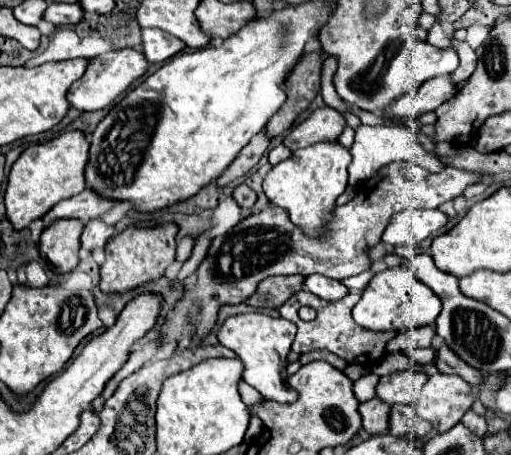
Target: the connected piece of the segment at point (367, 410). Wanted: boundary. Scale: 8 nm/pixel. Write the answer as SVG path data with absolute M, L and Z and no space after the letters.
M372 398L368 402L362 402L358 412L362 416L362 424L368 434L380 434L388 428L390 406L384 404L380 398Z

